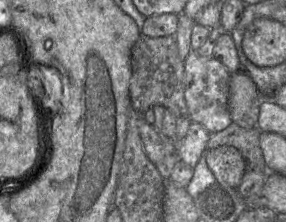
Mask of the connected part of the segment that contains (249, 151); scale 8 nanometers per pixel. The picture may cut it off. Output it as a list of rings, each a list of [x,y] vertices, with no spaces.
[[[232,122],[224,130],[210,134],[206,150],[230,145],[242,154],[247,169],[266,170],[260,147],[260,134],[261,131],[257,127],[247,129]]]

